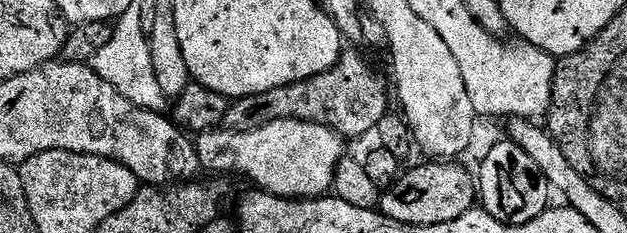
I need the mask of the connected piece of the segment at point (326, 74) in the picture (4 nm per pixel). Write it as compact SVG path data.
M347 49L331 70L320 72L308 80L284 84L269 92L256 92L256 96L233 99L222 126L232 132L256 132L256 128L264 128L264 124L272 124L272 120L291 118L331 126L346 140L373 135L380 120L384 120L391 109L390 98L386 95L386 84L381 76L354 50L357 49Z

